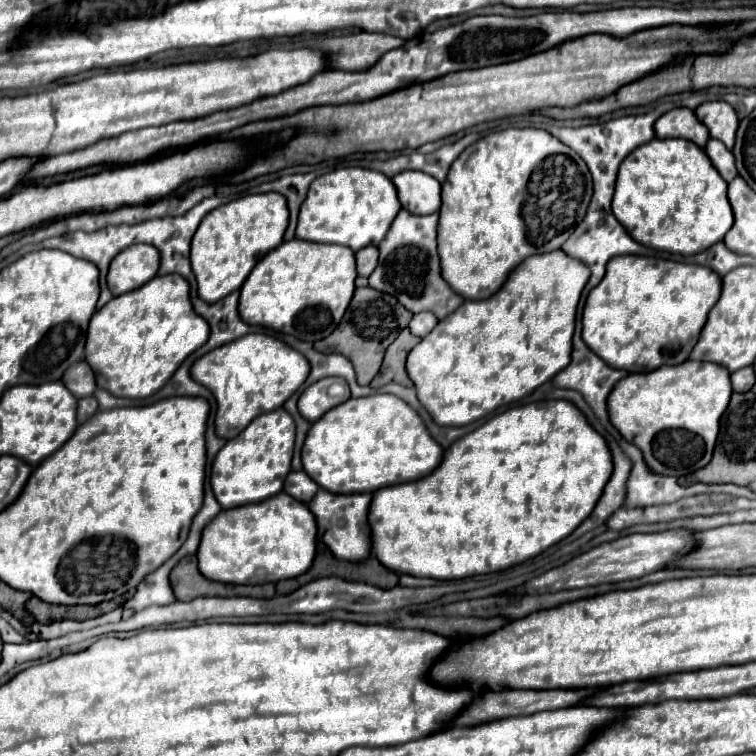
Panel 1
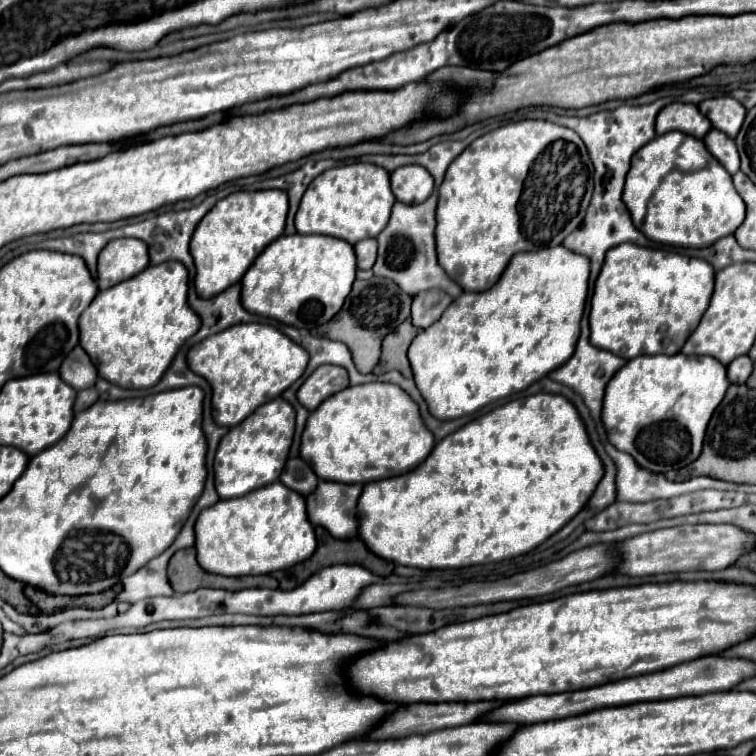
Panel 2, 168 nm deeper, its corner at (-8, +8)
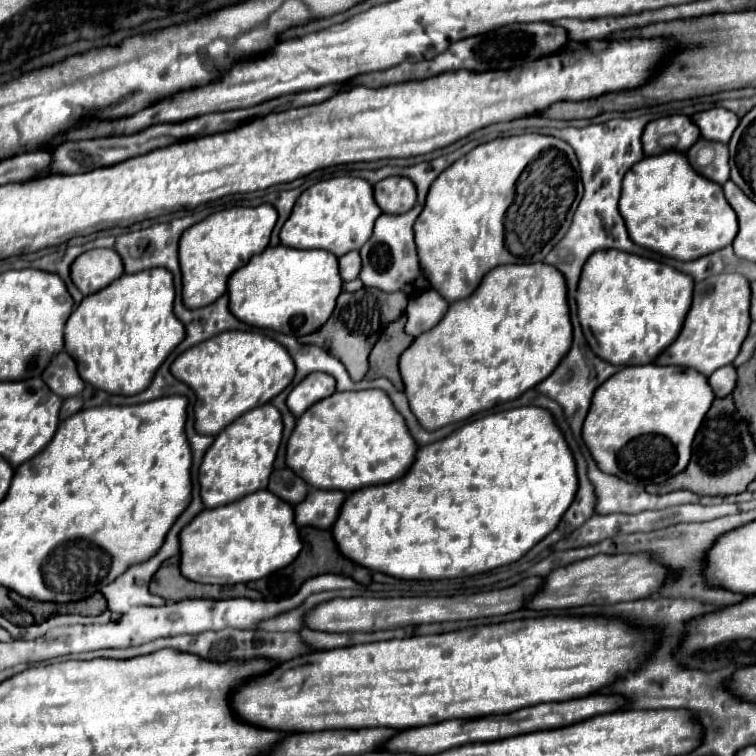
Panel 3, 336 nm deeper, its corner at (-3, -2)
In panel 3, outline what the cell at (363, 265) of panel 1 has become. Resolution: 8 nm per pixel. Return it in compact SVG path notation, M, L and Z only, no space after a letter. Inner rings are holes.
M350 252L338 258L338 268L340 268L340 278L344 282L350 282L354 278L358 278L360 274L360 254L358 252Z

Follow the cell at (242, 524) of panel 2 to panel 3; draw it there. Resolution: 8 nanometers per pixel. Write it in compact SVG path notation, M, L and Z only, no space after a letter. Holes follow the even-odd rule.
M270 490L246 494L230 506L202 510L180 534L180 572L200 584L238 584L260 580L286 568L302 550L294 510Z

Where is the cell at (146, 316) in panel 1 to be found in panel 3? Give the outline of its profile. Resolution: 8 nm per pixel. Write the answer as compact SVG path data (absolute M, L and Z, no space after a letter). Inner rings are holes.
M162 268L142 270L138 274L122 274L104 290L86 296L70 314L64 328L64 350L74 358L84 382L112 394L140 394L146 390L168 354L184 340L184 324L172 312L174 282L172 274Z

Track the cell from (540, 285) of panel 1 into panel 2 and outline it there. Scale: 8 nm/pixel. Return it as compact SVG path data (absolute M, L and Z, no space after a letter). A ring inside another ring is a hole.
M563 246L535 252L519 252L511 258L499 282L485 292L463 292L443 316L425 328L409 346L409 362L415 384L429 404L429 412L439 420L453 420L477 412L479 408L517 394L541 380L559 364L565 364L575 350L579 324L587 298L591 262Z

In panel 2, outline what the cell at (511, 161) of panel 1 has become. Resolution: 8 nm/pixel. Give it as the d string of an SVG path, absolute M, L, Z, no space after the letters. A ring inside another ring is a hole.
M521 120L483 134L453 160L439 186L435 230L439 264L463 290L483 292L495 286L511 256L517 252L563 244L563 240L583 222L591 196L593 164L585 144L573 130L547 120Z

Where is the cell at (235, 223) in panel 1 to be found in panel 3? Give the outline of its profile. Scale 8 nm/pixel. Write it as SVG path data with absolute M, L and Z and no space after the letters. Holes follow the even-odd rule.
M262 204L256 208L234 206L214 212L198 224L186 228L178 246L184 306L202 308L218 300L226 292L226 282L230 274L244 266L252 254L260 254L268 246L276 218L278 214L270 204Z

